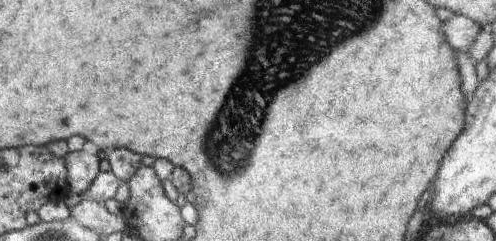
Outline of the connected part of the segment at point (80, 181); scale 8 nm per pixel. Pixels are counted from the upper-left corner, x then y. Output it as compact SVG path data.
M87 145L81 151L67 153L65 159L68 190L77 195L82 194L100 172L97 151Z

